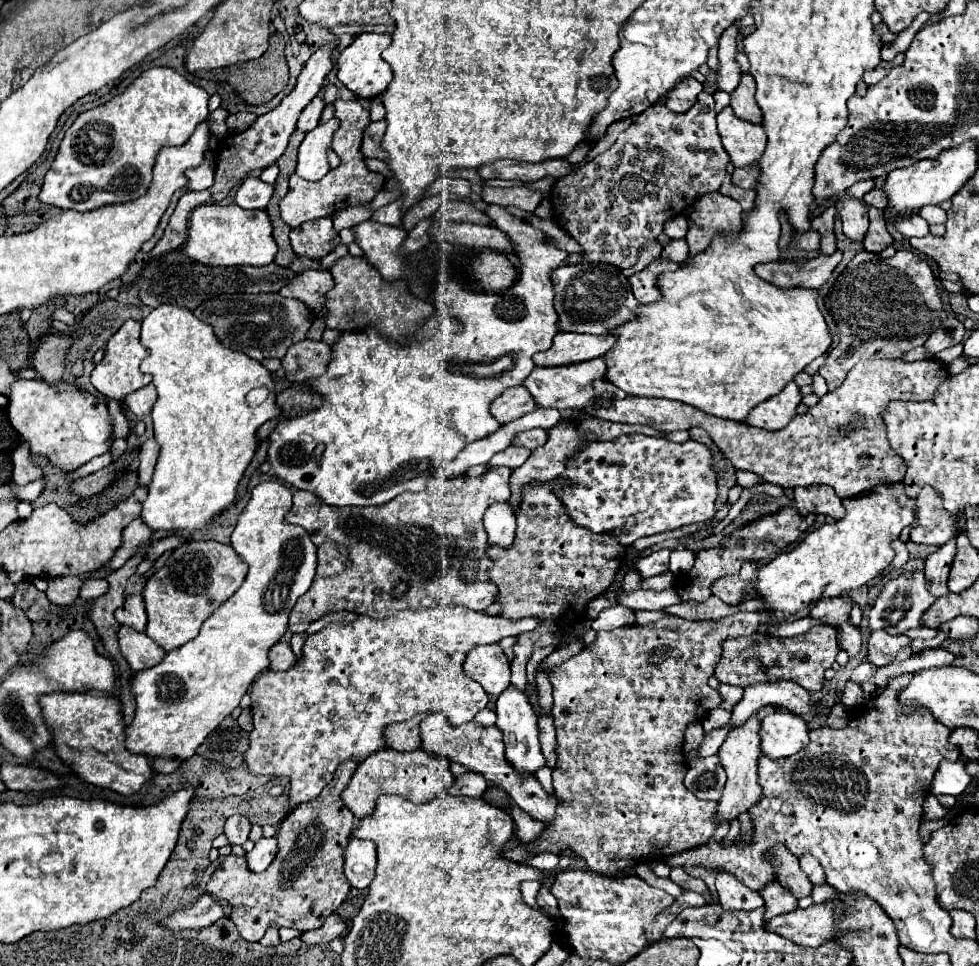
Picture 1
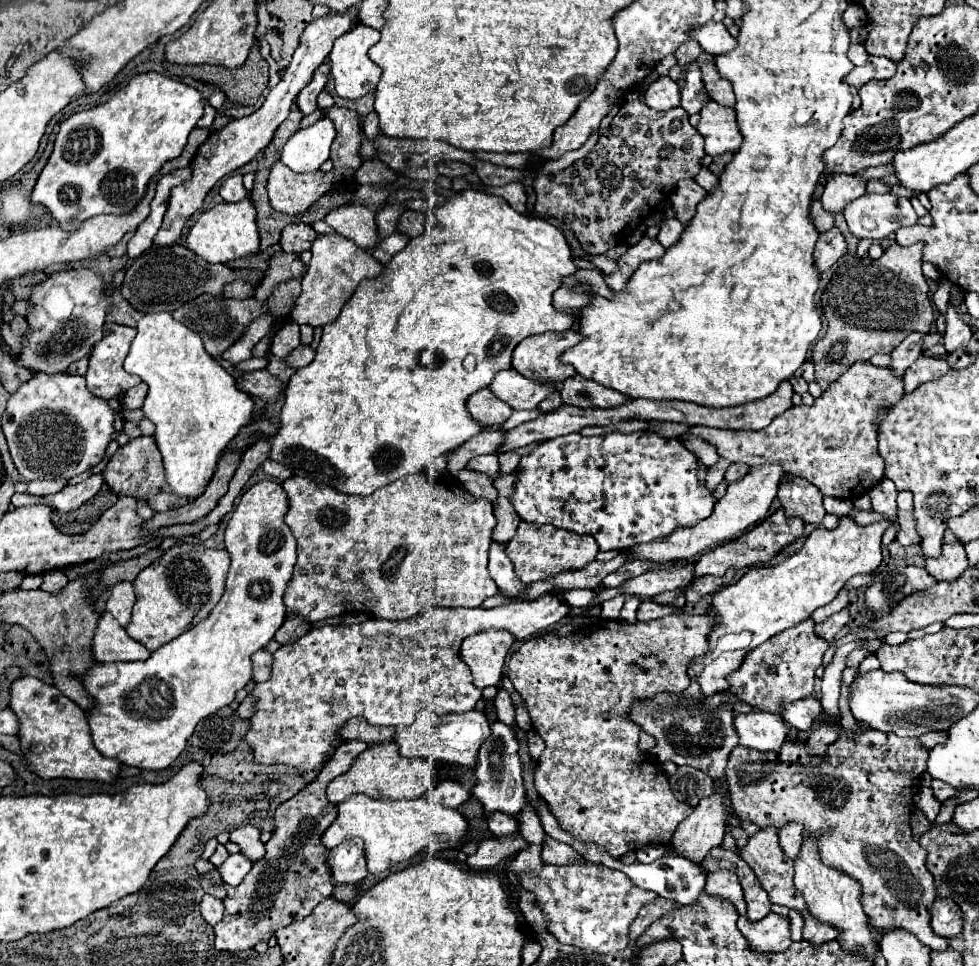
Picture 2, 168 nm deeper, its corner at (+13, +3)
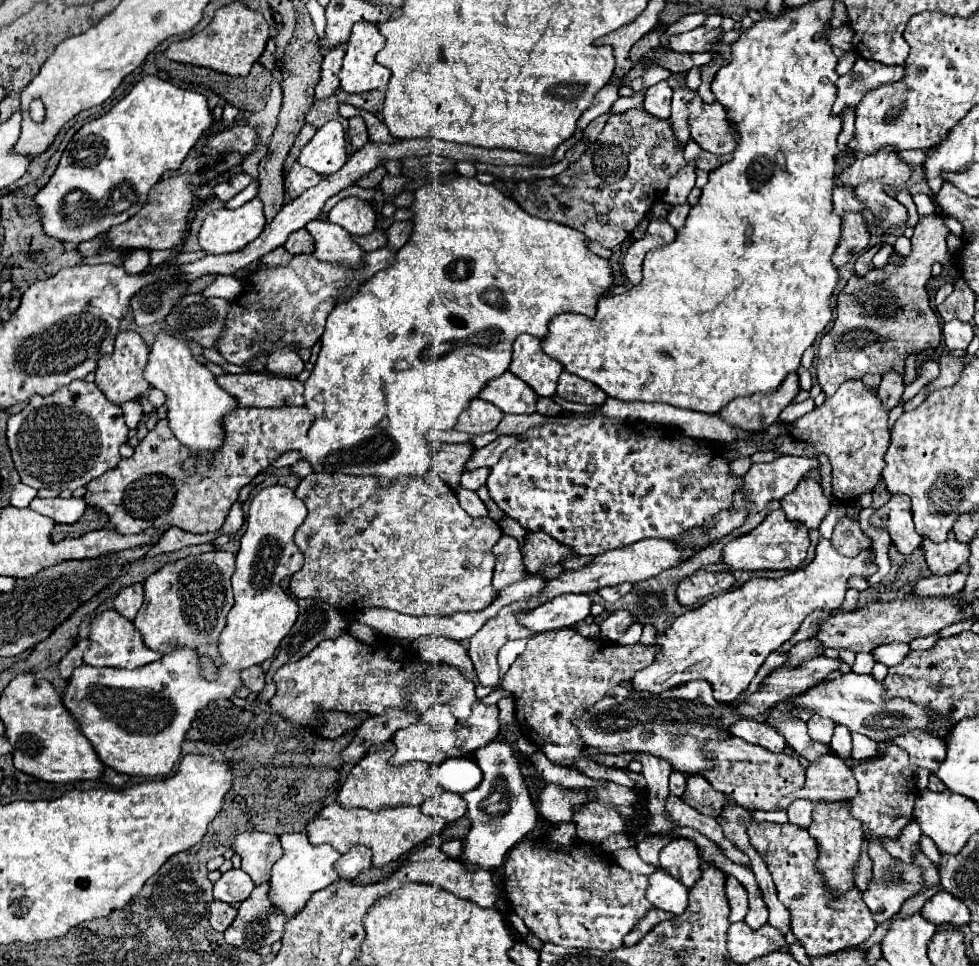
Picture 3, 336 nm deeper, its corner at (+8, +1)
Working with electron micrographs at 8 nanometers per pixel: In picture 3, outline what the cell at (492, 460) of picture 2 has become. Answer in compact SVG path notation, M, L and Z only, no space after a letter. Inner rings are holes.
M476 468L472 472L464 472L460 478L460 486L468 488L468 490L478 490L488 478L488 468Z

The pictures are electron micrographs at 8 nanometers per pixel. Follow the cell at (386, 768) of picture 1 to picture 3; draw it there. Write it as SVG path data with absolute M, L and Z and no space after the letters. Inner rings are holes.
M380 750L366 754L348 774L344 784L340 786L336 800L344 808L368 808L378 812L388 806L420 806L424 800L444 792L440 782L436 780L436 766L428 766L424 762L412 762L404 766L390 766L388 758L392 750Z

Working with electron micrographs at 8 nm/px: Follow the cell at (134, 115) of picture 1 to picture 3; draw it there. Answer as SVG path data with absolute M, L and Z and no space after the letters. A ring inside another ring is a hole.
M146 76L108 114L84 124L74 134L68 144L70 152L62 154L56 172L34 196L44 234L60 242L80 244L108 232L116 224L126 222L144 206L144 202L148 202L148 192L162 178L162 174L180 168L196 140L206 128L210 128L210 124L210 110L202 94L178 88L156 76Z

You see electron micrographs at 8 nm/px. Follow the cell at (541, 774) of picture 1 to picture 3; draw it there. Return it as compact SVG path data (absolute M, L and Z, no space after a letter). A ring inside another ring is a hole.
M658 868L654 874L650 874L648 900L660 910L682 914L688 906L688 890L680 880Z

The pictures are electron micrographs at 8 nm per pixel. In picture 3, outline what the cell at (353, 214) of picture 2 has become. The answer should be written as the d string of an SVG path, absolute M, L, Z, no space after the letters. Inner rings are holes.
M350 196L340 200L328 214L328 220L348 230L352 236L370 234L376 226L376 214L370 202Z

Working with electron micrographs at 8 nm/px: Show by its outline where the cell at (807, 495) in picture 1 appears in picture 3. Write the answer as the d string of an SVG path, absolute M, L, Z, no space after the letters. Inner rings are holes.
M814 478L800 480L796 490L786 494L780 504L788 520L804 522L808 528L818 528L830 510L830 500Z

